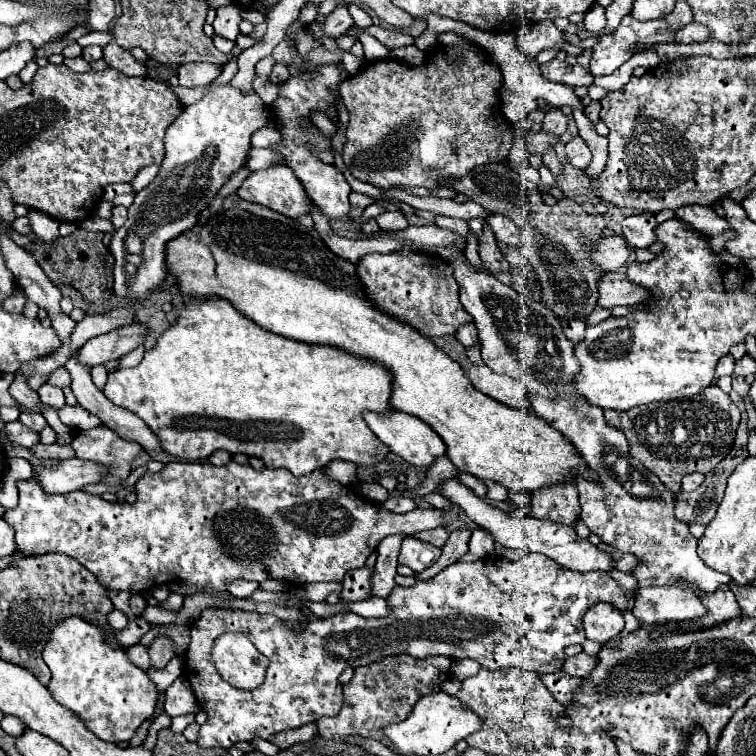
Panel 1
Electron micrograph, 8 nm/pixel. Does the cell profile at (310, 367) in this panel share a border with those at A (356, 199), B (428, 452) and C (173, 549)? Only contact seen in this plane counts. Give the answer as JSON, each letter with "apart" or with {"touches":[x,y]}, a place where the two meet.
{"A":"apart","B":{"touches":[371,429]},"C":{"touches":[291,471]}}

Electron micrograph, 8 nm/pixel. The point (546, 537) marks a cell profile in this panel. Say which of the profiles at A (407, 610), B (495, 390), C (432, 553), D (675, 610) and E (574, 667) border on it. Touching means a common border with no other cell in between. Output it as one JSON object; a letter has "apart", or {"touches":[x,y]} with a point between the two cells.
{"A":{"touches":[568,567]},"B":"apart","C":"apart","D":"apart","E":"apart"}

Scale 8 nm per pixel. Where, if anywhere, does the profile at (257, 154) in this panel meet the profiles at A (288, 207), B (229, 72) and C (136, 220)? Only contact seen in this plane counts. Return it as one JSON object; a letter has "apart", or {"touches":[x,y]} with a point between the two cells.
{"A":{"touches":[268,167]},"B":"apart","C":{"touches":[246,155]}}

